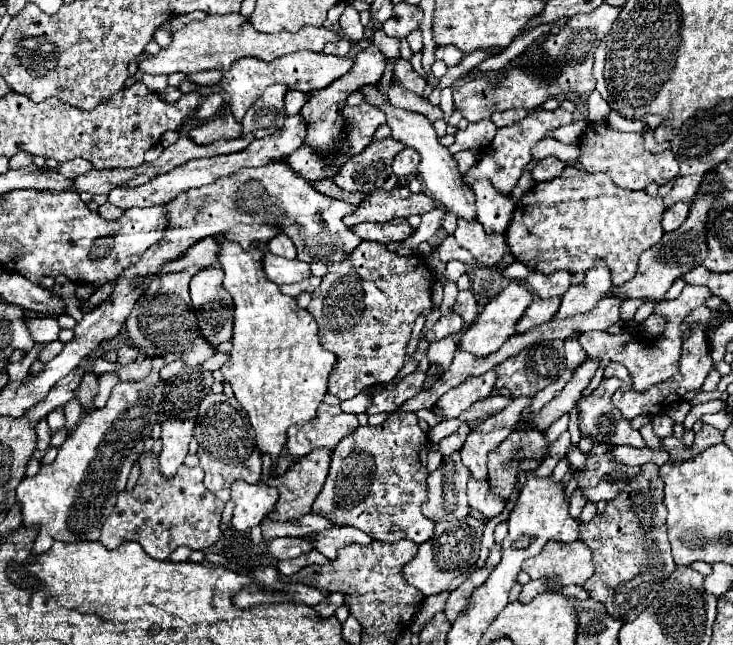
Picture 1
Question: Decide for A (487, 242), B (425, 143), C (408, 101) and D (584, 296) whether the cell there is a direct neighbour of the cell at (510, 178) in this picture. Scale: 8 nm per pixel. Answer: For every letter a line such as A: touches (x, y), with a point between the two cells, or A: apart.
A: apart
B: touches (464, 183)
C: apart
D: apart

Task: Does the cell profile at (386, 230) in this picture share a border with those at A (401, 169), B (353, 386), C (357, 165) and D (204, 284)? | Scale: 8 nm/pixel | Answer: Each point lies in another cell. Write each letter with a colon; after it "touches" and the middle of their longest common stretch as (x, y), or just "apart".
A: apart
B: touches (374, 241)
C: apart
D: apart

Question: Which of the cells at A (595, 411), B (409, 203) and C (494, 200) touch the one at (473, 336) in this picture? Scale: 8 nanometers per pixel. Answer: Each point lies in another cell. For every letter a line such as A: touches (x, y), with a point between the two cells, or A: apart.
A: apart
B: apart
C: apart

